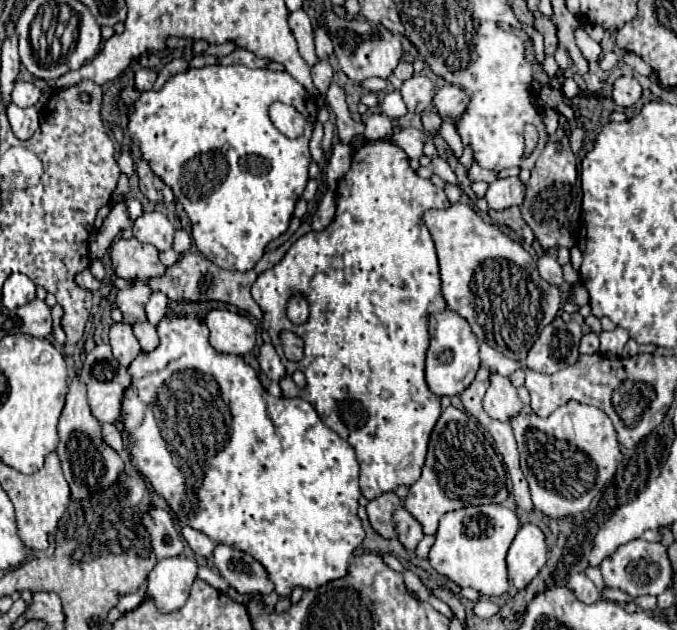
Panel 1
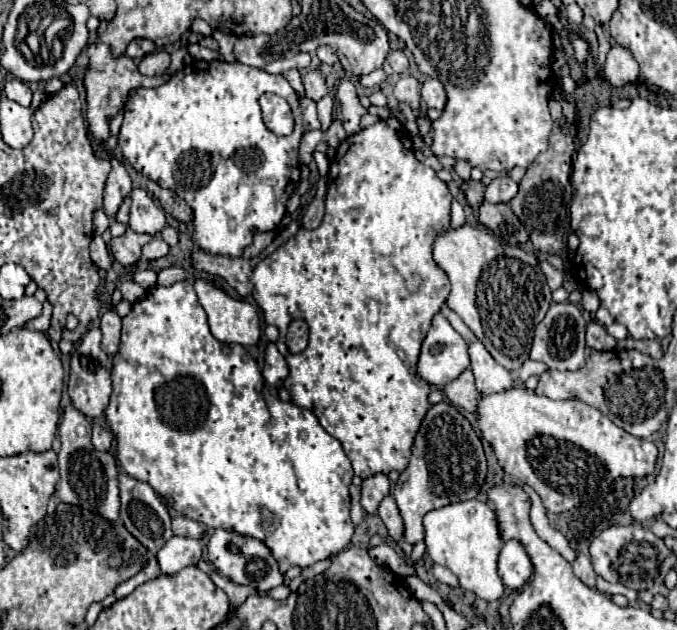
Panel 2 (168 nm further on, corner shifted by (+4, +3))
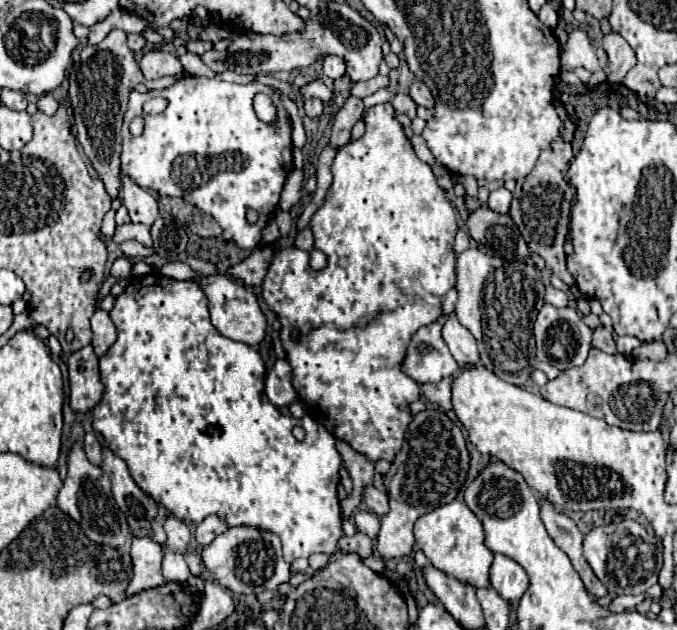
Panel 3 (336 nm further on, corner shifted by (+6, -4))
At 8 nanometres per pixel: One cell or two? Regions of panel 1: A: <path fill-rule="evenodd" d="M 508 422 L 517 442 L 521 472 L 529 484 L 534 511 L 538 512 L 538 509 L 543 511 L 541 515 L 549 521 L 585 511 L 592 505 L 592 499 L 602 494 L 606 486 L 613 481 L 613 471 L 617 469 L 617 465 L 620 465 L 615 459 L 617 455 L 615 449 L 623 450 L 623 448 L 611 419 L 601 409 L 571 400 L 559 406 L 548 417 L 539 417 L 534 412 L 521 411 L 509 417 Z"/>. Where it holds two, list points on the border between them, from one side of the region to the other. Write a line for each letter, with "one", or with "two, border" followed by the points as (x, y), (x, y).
A: one

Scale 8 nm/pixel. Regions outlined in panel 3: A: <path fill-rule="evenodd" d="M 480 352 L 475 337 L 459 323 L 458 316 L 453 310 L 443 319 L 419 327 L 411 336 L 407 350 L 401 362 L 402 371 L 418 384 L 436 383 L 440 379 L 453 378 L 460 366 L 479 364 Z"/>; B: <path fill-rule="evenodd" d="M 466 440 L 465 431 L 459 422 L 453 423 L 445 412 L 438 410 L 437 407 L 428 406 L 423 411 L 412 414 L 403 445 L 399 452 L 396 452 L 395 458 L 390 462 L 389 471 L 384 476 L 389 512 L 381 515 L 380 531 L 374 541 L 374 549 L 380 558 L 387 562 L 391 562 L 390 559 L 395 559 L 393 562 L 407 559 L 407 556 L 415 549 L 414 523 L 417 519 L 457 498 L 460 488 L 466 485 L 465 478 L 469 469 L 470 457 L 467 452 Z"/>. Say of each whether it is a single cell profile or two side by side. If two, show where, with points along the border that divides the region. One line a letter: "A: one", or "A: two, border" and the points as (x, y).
A: two, border (443, 319), (441, 322), (441, 336), (451, 356), (459, 366)
B: one

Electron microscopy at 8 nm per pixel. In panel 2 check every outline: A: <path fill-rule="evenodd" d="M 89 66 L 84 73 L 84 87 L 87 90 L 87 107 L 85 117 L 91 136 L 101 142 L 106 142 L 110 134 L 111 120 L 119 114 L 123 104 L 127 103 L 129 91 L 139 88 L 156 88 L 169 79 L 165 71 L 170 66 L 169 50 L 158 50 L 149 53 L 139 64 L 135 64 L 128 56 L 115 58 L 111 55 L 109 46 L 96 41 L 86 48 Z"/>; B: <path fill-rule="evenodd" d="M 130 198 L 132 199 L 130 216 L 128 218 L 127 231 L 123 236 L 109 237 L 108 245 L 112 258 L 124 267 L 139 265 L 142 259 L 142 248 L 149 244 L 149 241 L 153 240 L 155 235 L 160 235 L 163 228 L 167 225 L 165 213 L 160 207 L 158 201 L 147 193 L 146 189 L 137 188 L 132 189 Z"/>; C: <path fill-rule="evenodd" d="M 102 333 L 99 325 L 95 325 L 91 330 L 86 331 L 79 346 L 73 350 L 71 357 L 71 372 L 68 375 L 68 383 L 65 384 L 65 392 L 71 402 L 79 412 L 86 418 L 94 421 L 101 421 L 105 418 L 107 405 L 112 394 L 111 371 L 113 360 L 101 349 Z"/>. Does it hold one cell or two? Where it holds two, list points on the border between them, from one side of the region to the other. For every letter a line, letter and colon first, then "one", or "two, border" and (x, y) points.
A: two, border (138, 65), (137, 69), (142, 74), (148, 76), (164, 74)
B: two, border (127, 227), (140, 233), (152, 237)
C: one

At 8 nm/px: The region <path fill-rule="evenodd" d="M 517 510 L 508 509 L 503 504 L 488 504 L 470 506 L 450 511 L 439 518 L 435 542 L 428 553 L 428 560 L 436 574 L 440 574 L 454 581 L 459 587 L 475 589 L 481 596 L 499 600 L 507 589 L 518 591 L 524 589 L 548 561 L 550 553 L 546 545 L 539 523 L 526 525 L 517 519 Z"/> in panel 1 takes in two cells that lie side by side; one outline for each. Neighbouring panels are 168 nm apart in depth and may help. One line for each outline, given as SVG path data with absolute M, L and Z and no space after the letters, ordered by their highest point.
M503 504L470 506L450 511L439 518L435 542L428 553L428 560L436 574L454 581L459 587L475 589L481 596L499 600L507 589L512 589L506 565L509 546L522 520L517 519L517 510Z
M522 523L513 539L506 556L507 571L511 587L524 589L548 561L550 553L539 523Z

